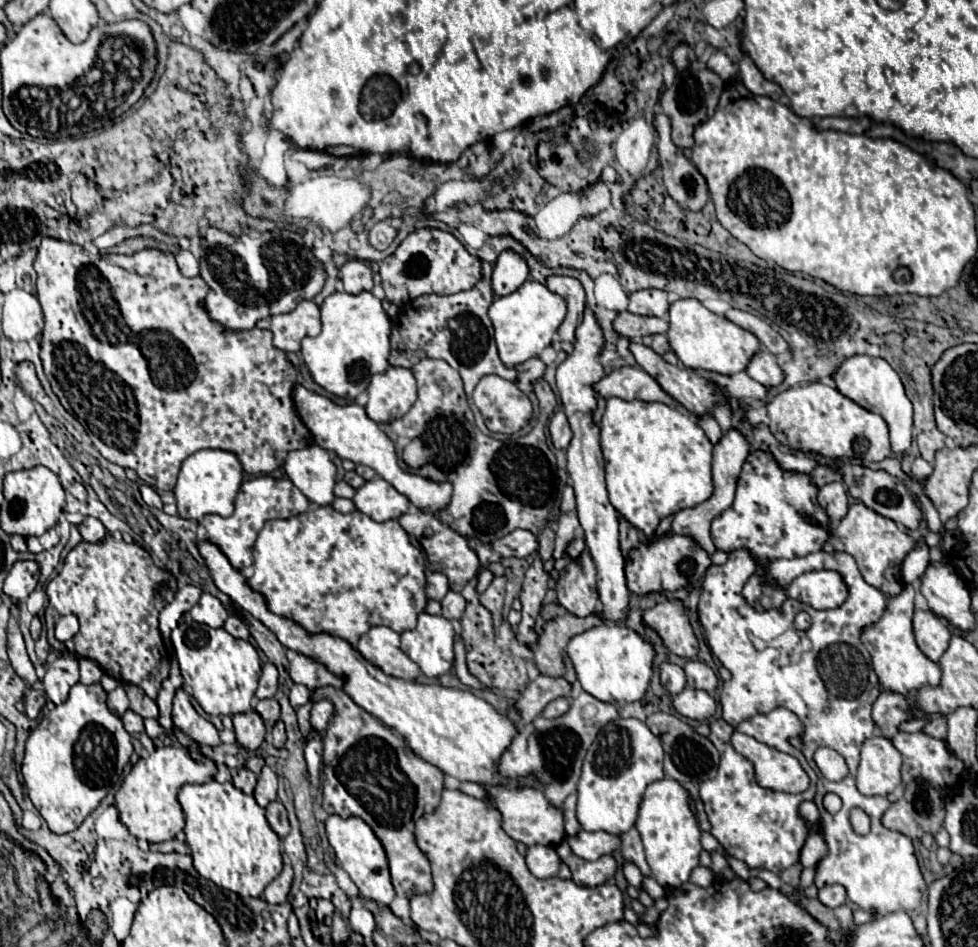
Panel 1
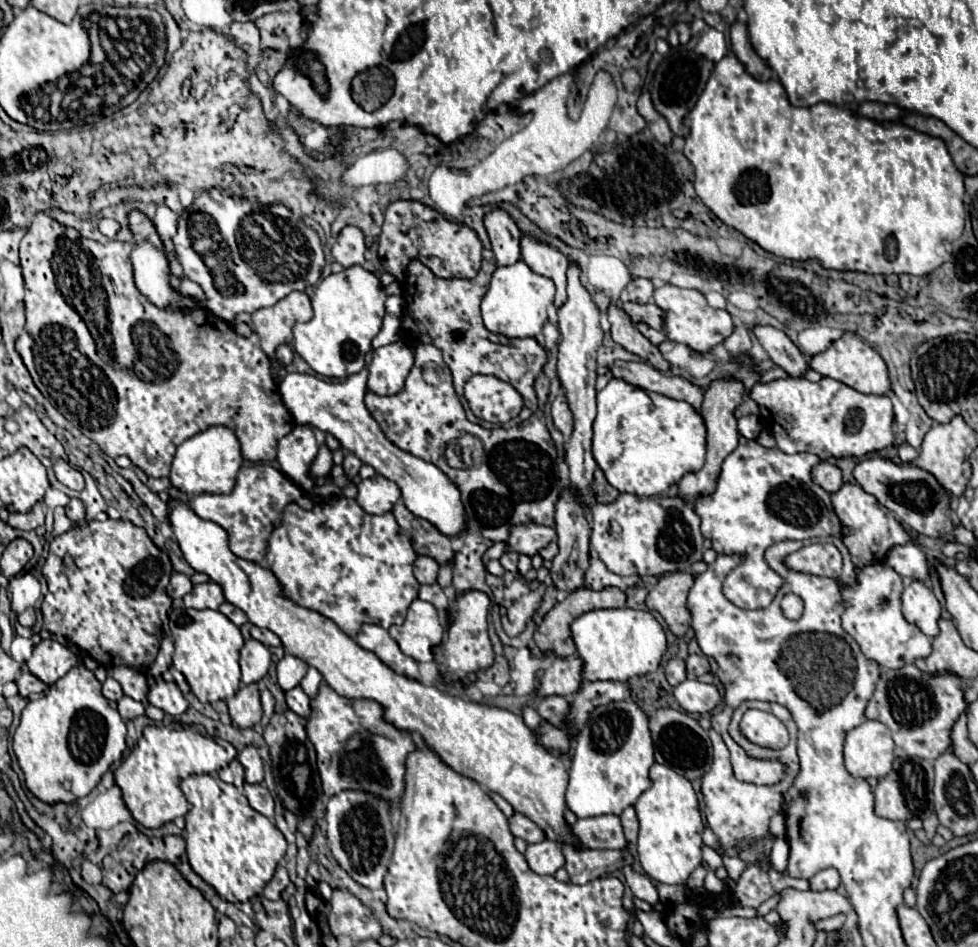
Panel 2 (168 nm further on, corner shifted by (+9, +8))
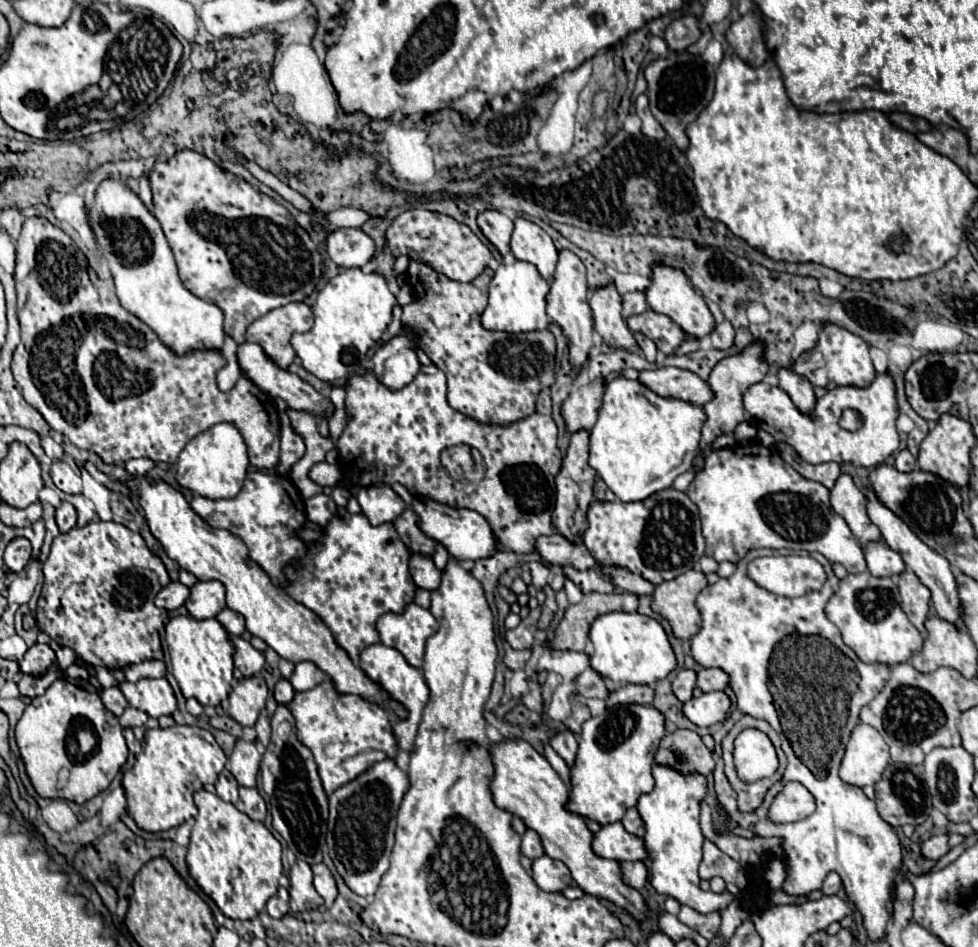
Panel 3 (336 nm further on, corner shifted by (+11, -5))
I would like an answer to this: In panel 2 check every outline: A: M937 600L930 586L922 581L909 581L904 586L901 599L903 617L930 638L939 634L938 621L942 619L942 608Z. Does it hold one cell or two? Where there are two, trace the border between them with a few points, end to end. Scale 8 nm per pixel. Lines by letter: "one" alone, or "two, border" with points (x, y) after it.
A: one

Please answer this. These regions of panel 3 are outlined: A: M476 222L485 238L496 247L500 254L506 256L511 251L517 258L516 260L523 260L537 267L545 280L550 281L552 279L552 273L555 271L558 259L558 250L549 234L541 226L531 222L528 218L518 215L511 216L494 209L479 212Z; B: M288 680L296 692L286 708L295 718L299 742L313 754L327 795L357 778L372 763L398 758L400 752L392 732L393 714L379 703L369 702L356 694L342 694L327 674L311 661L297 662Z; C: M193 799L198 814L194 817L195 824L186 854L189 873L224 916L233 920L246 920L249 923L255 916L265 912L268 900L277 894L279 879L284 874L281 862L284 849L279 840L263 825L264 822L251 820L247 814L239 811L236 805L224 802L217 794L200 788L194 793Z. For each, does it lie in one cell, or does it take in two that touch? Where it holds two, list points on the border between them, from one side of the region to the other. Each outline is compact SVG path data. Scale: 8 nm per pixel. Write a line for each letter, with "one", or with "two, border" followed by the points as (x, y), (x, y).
A: two, border (513, 216), (513, 226), (508, 244), (510, 250)
B: two, border (327, 679), (325, 678), (309, 689), (296, 691)
C: one

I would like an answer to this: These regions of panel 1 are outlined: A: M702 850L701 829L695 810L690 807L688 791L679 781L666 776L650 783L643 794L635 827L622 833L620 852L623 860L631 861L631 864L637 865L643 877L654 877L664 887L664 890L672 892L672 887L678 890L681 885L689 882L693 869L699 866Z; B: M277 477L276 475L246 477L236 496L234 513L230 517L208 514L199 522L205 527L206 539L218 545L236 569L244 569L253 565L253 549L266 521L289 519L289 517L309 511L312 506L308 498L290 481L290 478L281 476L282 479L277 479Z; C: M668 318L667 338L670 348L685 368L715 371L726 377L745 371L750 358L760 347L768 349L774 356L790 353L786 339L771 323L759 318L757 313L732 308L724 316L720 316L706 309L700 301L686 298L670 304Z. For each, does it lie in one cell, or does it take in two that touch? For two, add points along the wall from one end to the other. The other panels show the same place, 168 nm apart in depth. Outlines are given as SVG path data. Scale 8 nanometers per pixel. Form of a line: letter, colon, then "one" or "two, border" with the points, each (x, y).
A: two, border (634, 828), (639, 832), (645, 861), (649, 866), (651, 876)
B: one
C: two, border (725, 315), (727, 319), (749, 330), (761, 346)

